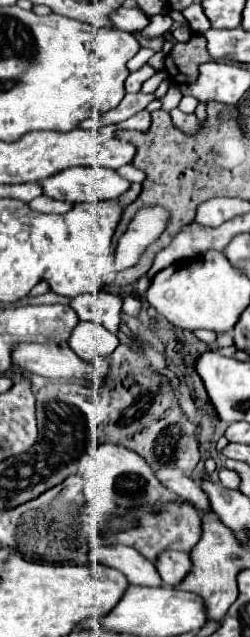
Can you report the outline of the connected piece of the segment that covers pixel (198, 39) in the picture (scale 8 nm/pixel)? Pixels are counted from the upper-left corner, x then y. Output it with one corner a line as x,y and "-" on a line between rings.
166,34
166,40
172,42
170,54
166,54
166,72
174,82
194,82
198,78
198,66
202,58
208,60
206,40
202,34
194,34
188,42
180,44
172,34

